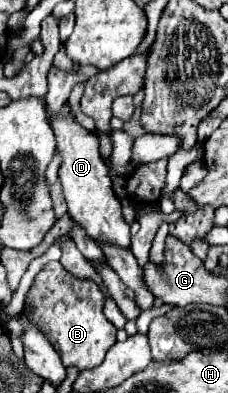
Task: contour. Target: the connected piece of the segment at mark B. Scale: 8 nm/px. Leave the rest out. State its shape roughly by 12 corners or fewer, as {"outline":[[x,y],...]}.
{"outline":[[61,262],[35,276],[31,320],[63,366],[95,368],[115,344],[93,280]]}

